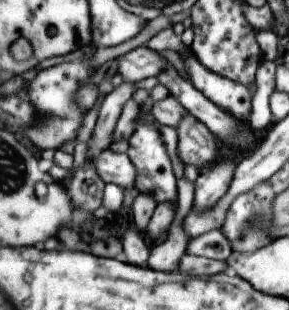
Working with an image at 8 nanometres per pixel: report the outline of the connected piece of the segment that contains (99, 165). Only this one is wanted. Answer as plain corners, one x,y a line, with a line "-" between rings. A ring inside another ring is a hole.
107,148
92,161
95,173
104,184
112,183
122,190
132,190
136,169
126,154
114,154

